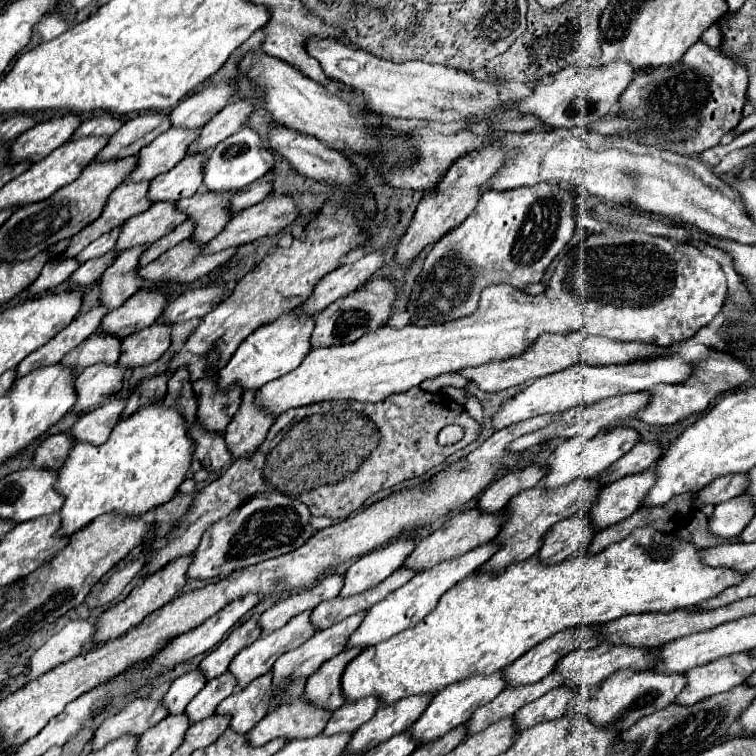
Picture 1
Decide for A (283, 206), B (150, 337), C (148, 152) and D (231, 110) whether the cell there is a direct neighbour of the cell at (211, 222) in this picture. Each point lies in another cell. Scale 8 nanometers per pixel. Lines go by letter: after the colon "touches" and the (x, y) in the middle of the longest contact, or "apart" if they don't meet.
A: touches (218, 233)
B: apart
C: apart
D: apart

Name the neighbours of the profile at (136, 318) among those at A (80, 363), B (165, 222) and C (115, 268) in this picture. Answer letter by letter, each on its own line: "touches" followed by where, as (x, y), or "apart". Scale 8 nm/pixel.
A: touches (110, 333)
B: apart
C: touches (126, 299)

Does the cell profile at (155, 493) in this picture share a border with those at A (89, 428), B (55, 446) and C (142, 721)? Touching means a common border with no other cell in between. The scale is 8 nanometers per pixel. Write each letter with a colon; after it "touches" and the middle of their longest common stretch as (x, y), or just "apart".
A: touches (105, 440)
B: touches (67, 458)
C: apart

